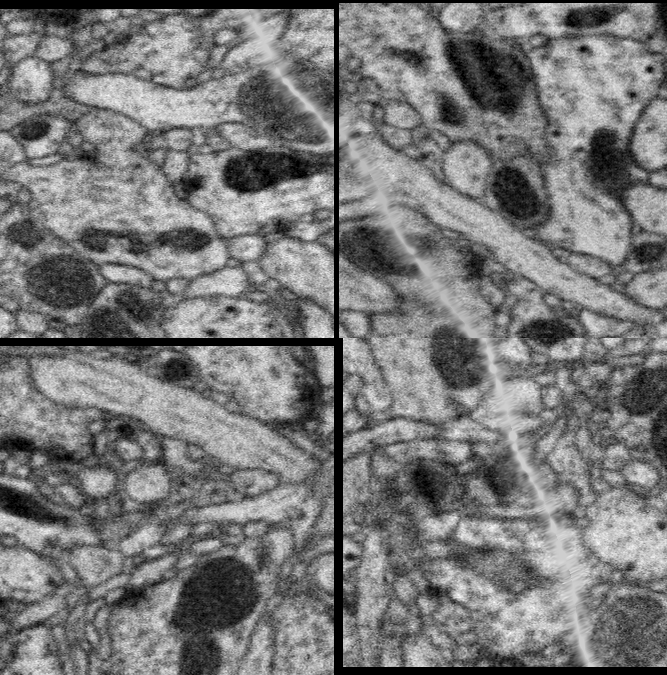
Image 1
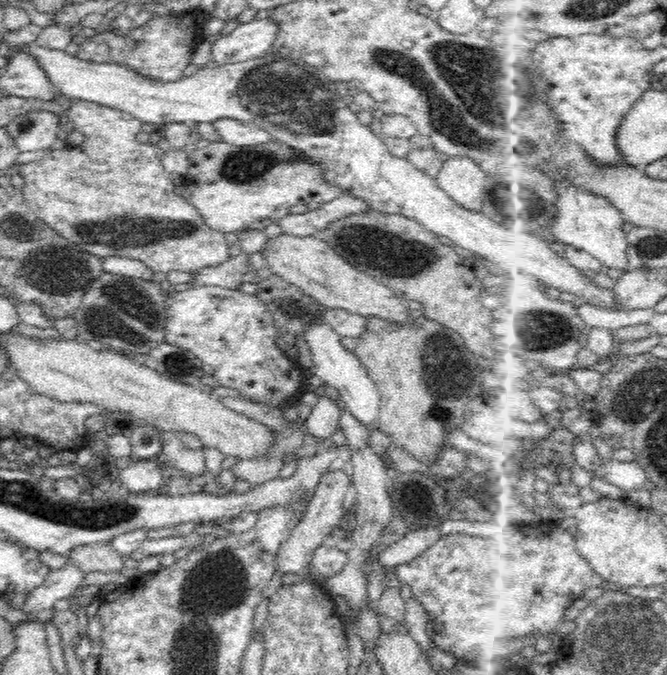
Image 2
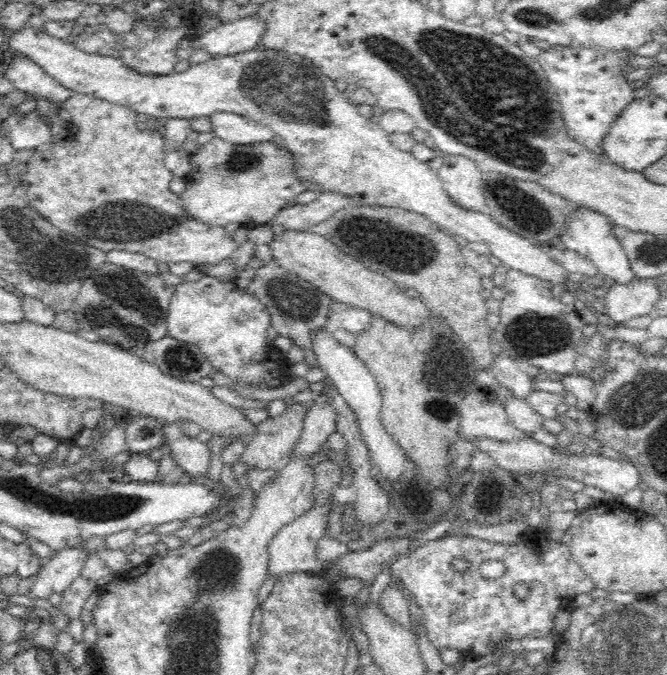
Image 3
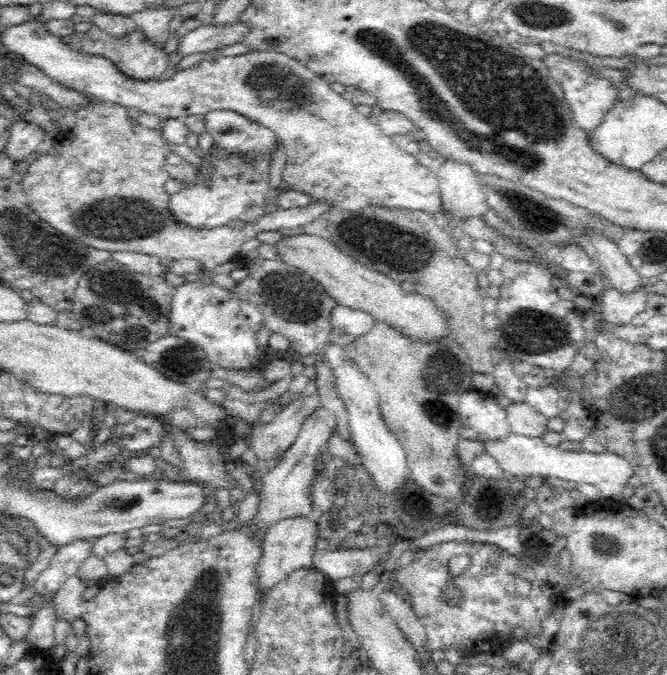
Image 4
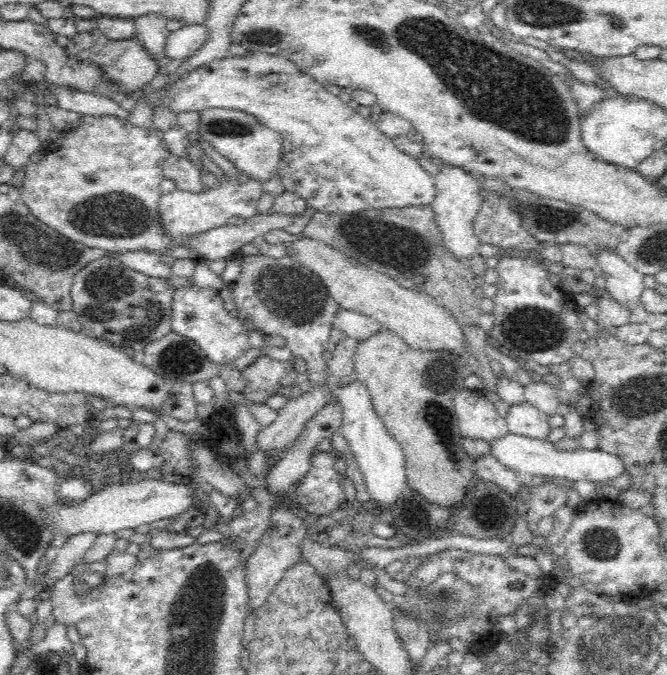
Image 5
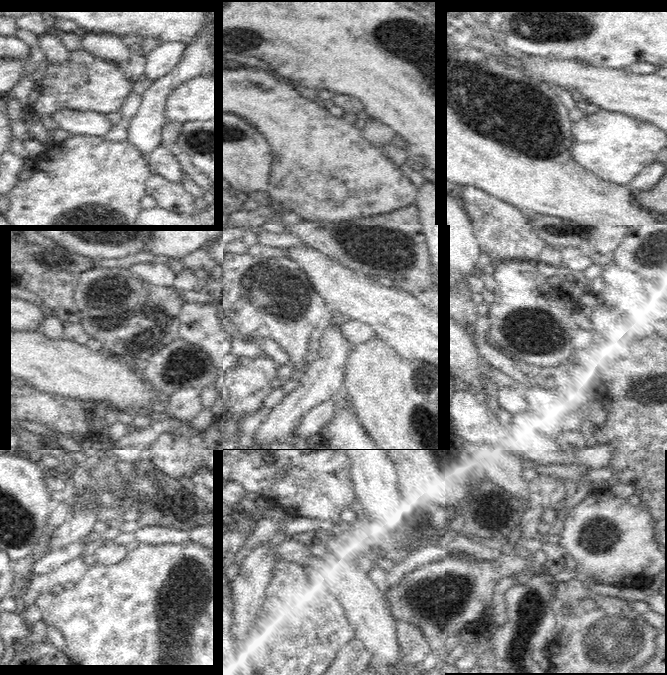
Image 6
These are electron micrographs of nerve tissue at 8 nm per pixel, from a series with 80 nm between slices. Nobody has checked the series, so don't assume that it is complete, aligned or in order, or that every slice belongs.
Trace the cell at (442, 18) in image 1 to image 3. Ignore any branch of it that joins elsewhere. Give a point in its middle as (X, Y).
(460, 1)

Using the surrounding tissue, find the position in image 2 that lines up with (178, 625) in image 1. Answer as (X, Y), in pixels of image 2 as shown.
(175, 619)

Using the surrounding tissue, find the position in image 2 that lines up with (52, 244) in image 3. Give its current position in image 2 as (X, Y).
(51, 251)

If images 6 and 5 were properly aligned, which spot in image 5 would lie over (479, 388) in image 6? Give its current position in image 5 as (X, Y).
(479, 384)

